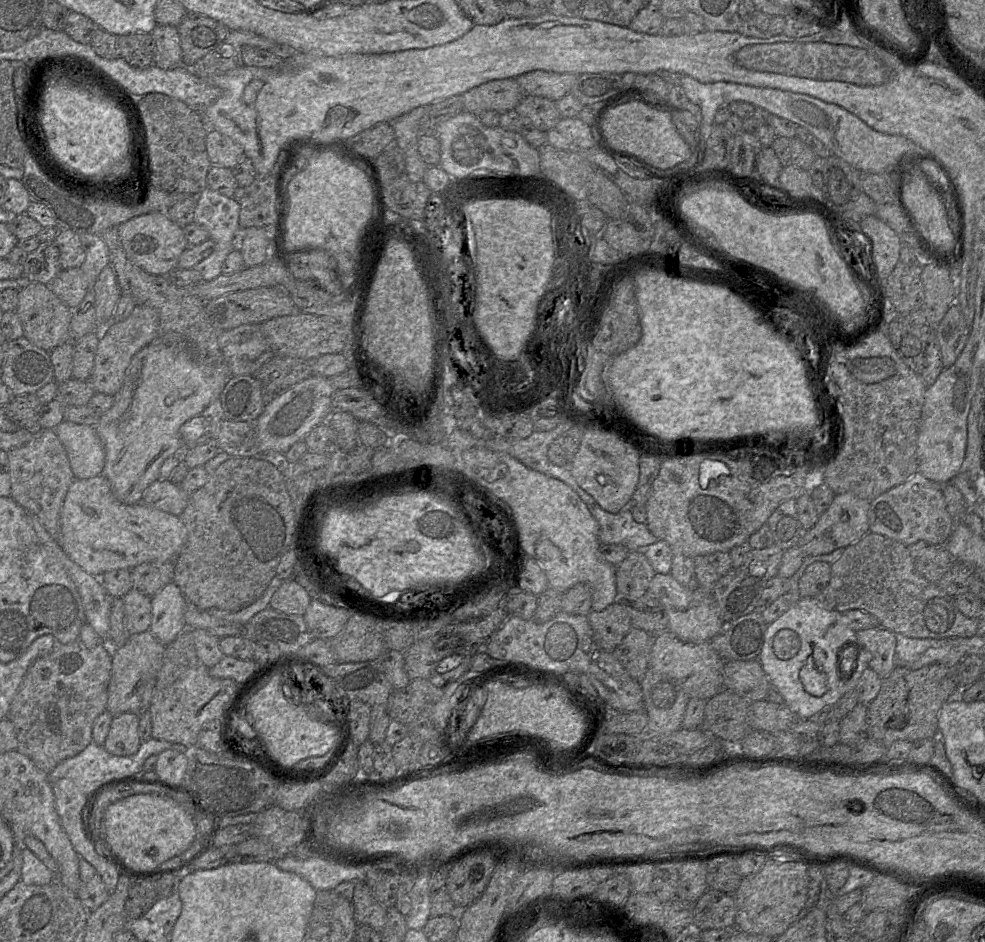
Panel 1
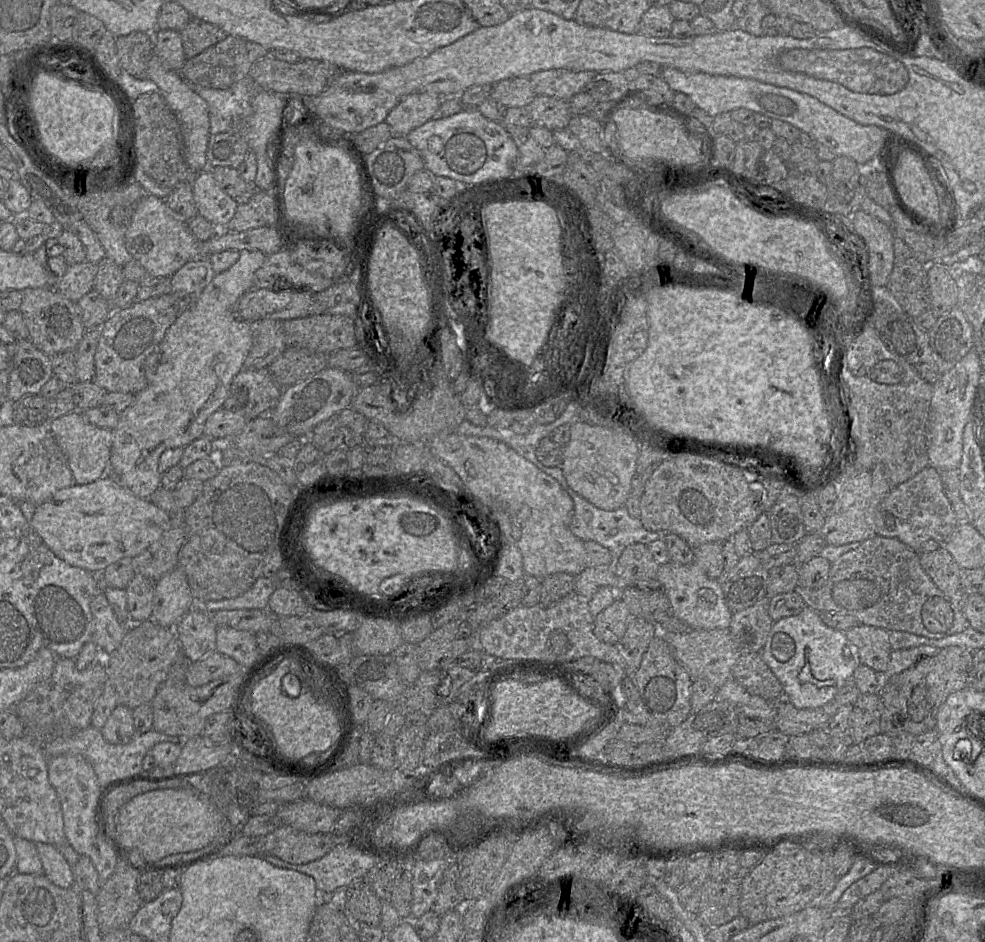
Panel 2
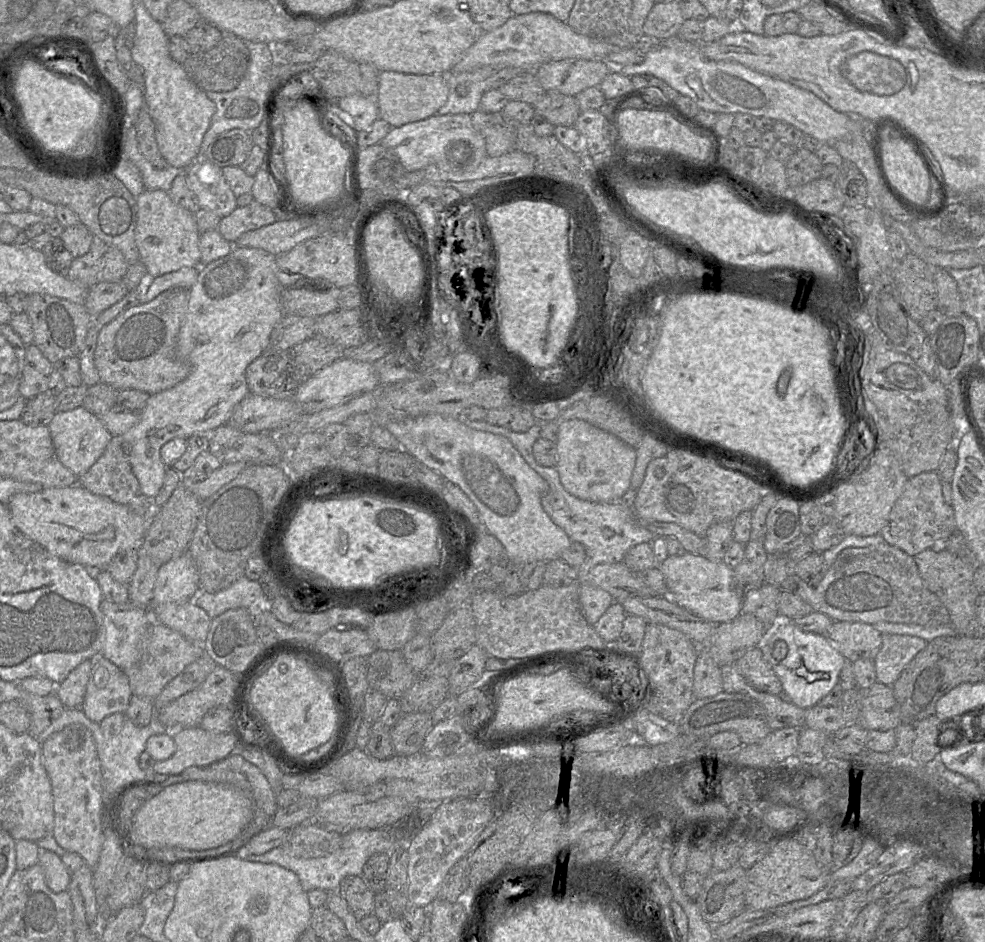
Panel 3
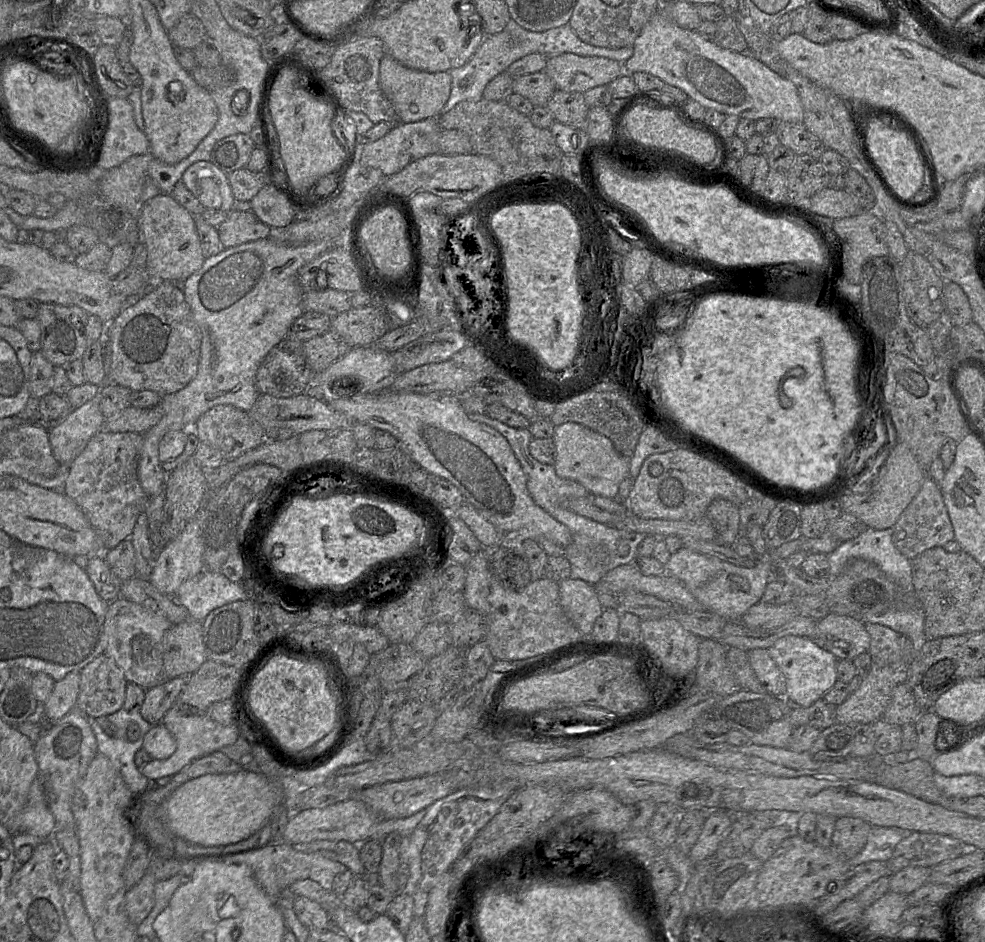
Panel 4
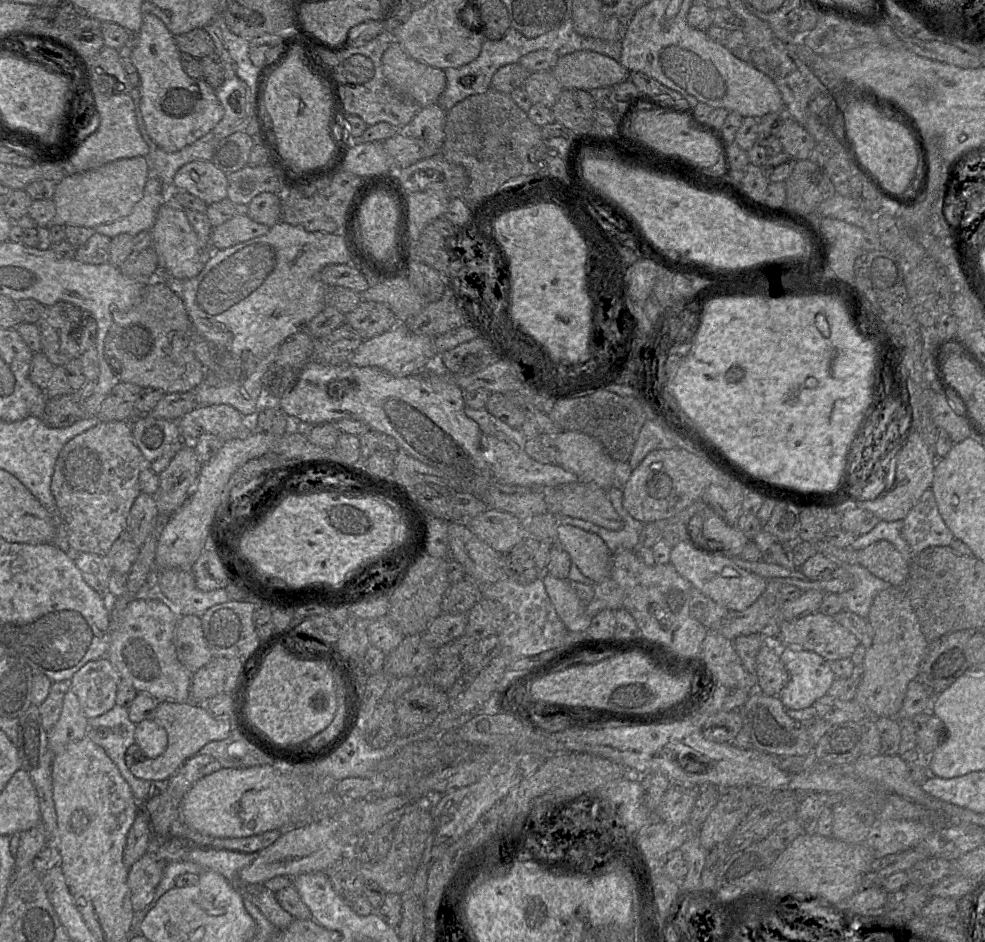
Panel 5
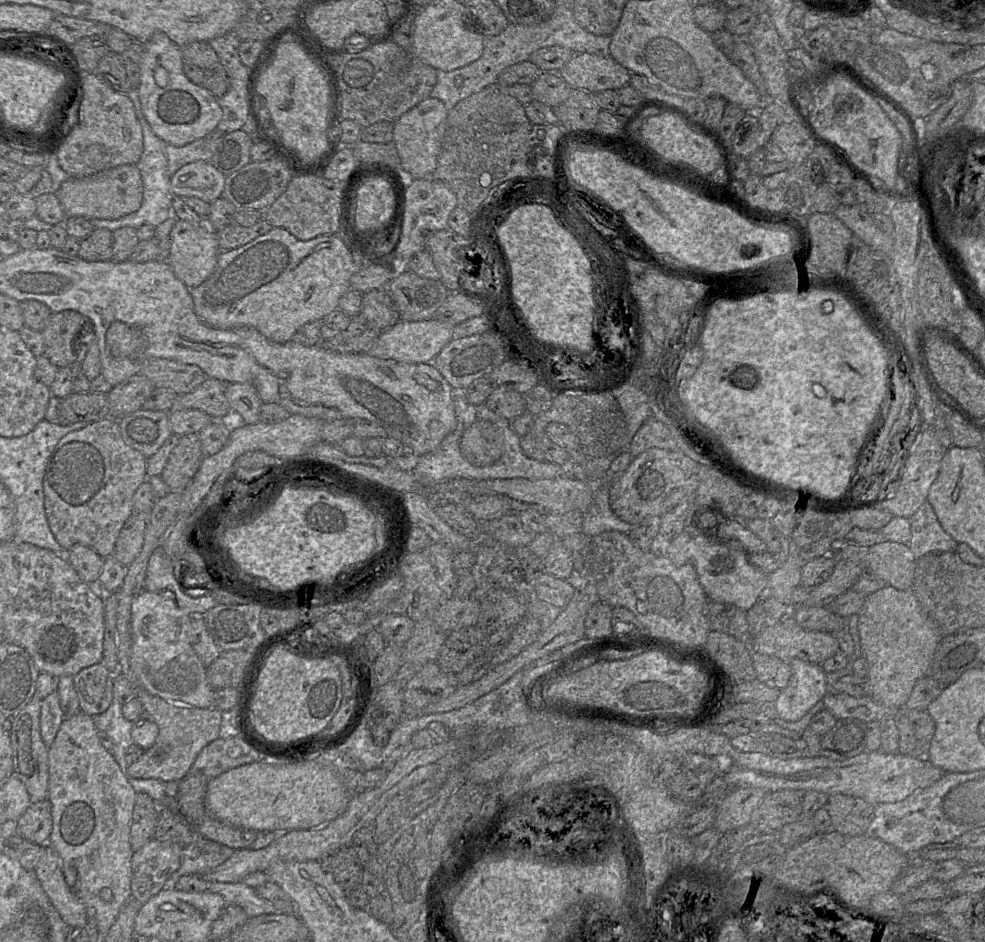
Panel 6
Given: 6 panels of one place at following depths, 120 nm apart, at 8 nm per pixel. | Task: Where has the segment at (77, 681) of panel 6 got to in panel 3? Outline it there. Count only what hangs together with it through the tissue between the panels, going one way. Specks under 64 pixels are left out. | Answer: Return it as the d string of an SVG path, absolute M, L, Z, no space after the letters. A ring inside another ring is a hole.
M101 653L90 660L91 671L81 709L91 721L100 723L111 714L125 713L132 692L124 671Z

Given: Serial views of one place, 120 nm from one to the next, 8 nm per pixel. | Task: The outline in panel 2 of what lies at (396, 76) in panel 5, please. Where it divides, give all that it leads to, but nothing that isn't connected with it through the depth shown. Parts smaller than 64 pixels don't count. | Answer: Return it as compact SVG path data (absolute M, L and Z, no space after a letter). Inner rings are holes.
M426 93L410 94L391 110L385 123L390 126L394 135L406 137L412 130L433 118L442 99Z

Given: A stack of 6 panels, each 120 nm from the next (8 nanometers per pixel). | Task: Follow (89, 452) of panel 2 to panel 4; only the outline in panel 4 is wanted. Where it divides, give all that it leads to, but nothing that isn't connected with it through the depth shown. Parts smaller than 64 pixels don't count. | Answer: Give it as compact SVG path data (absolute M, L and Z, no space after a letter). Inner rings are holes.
M97 394L48 430L53 455L60 465L69 465L82 453L90 439L104 429L106 419L99 404L100 396Z

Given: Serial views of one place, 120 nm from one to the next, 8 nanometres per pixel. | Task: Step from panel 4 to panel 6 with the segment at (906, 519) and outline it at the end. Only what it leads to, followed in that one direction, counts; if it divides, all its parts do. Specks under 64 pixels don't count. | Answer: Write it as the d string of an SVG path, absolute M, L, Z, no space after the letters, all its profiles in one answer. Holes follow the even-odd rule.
M927 500L910 518L910 524L909 546L916 559L931 552L956 551L958 542L943 529Z

